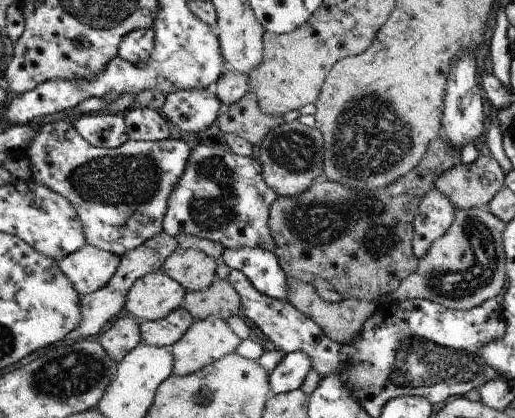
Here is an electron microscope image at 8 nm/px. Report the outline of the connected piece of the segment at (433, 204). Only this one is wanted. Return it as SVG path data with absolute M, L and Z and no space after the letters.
M438 189L428 191L420 201L413 227L413 253L420 260L431 244L446 234L452 224L456 207Z

